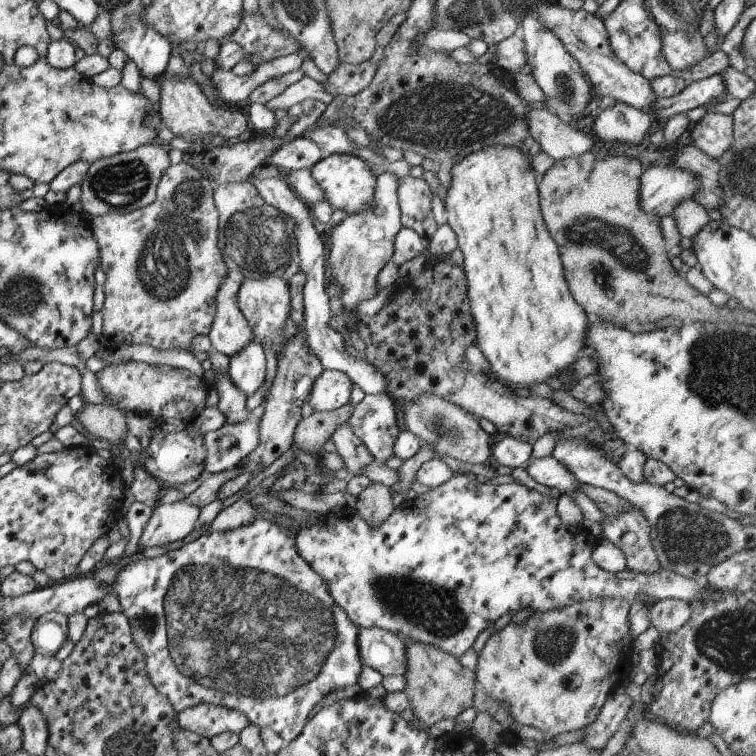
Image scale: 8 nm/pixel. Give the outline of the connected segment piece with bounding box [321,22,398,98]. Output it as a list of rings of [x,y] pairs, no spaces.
[[[387,22],[374,36],[374,50],[369,53],[367,60],[360,64],[340,63],[329,76],[326,76],[324,86],[327,96],[353,96],[364,89],[373,78],[379,60],[383,58],[383,50],[389,44],[391,36],[395,34],[398,26]]]

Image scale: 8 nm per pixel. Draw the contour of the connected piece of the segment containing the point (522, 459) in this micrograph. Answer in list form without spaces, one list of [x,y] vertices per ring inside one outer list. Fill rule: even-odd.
[[[506,435],[504,438],[494,439],[490,445],[491,456],[497,464],[509,466],[514,469],[523,466],[531,456],[531,443],[523,439],[510,437]]]

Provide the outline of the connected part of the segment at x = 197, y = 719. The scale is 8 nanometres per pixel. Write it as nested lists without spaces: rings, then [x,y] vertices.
[[[201,703],[181,710],[176,714],[177,726],[210,739],[219,733],[232,732],[236,735],[250,723],[238,710],[224,706]]]

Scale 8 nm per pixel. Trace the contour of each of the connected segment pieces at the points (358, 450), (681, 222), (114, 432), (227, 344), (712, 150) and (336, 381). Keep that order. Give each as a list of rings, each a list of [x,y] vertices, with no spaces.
[[[345,423],[339,426],[330,438],[335,446],[335,452],[341,457],[350,476],[359,476],[362,468],[373,462],[371,454]]]
[[[687,198],[675,206],[671,216],[677,226],[677,232],[683,238],[693,238],[710,219],[707,217],[705,208],[692,198]]]
[[[85,401],[74,414],[74,418],[83,426],[85,432],[99,440],[107,440],[113,446],[113,454],[117,452],[119,442],[124,440],[127,433],[127,423],[123,411],[114,406],[92,404]]]
[[[227,278],[219,284],[215,294],[215,318],[207,338],[211,347],[227,358],[247,348],[249,342],[255,340],[247,320],[243,318],[237,306],[237,290],[240,282]]]
[[[710,112],[699,118],[690,131],[693,145],[707,156],[717,159],[727,146],[731,146],[732,118],[723,113]]]
[[[322,369],[313,381],[307,404],[313,411],[332,411],[349,403],[351,381],[346,374],[335,369]]]

